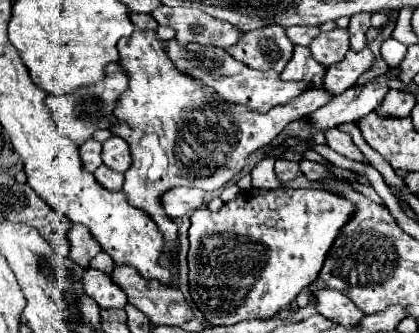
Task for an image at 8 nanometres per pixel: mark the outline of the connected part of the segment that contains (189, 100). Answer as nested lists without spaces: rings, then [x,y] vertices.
[[[135,29],[129,39],[119,41],[119,55],[119,63],[129,73],[129,89],[117,101],[117,125],[111,127],[111,133],[129,143],[133,159],[125,171],[123,193],[127,201],[143,209],[163,233],[167,249],[161,257],[163,267],[175,265],[171,253],[179,247],[179,223],[165,215],[161,201],[169,189],[175,185],[209,185],[209,191],[221,189],[241,173],[245,159],[253,151],[269,145],[287,123],[311,115],[311,111],[317,111],[335,97],[327,95],[323,87],[309,87],[303,95],[291,99],[291,103],[273,107],[269,113],[255,113],[225,103],[207,85],[177,71],[167,59],[165,43],[157,39],[155,31]]]

